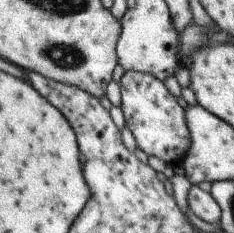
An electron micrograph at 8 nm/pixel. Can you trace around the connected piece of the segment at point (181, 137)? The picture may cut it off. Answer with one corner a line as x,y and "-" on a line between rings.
126,70
119,84
125,125
134,135
139,153
158,157
171,166
180,165
190,151
192,139
186,125
186,111
178,104
177,97
170,94
163,81
136,70

